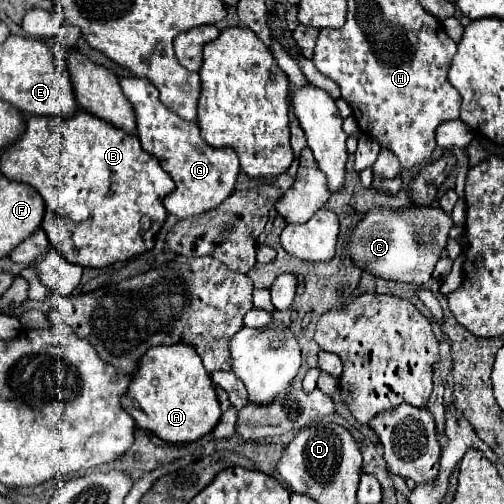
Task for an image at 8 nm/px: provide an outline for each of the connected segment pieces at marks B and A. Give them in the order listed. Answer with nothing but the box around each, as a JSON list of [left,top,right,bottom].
[[1,111,175,267],[123,345,221,443]]

